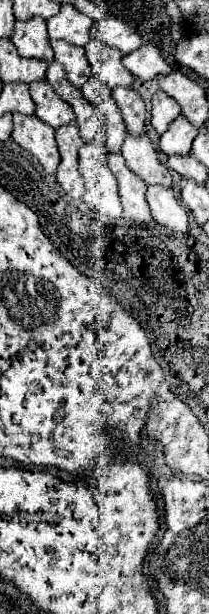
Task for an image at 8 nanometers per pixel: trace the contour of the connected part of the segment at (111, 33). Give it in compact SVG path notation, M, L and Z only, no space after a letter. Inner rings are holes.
M106 16L104 20L98 22L98 36L106 40L106 44L118 48L122 54L130 54L134 48L142 44L138 32L132 26L126 26L120 18Z

